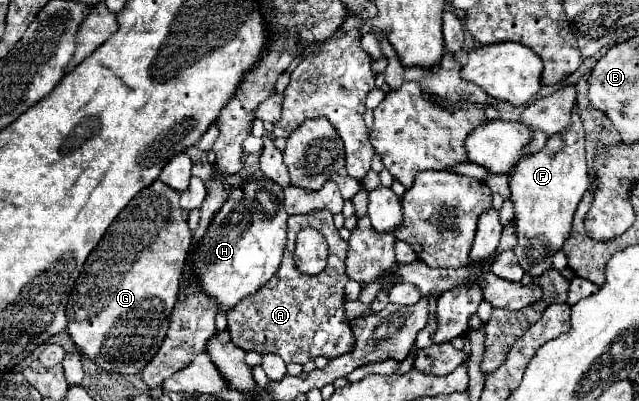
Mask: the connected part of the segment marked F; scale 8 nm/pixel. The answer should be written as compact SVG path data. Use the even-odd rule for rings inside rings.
M573 113L573 123L561 133L551 135L539 153L521 159L509 179L517 233L517 245L513 251L523 271L531 277L539 277L551 269L551 259L569 237L575 209L591 185L583 143L585 131L581 119Z

